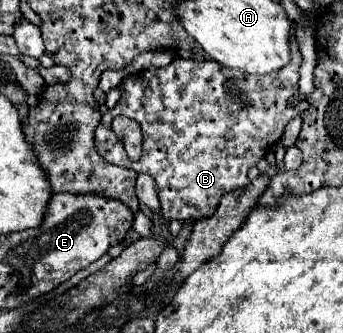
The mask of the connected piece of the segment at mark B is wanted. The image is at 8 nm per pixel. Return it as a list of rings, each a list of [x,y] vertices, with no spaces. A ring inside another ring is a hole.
[[[291,34],[291,60],[287,66],[273,74],[257,76],[241,70],[229,70],[213,60],[183,60],[175,58],[165,68],[147,68],[121,82],[123,96],[113,108],[115,116],[123,114],[141,124],[143,130],[143,154],[133,162],[135,172],[147,172],[155,184],[161,200],[161,210],[167,220],[201,220],[209,218],[219,200],[237,188],[249,184],[247,172],[255,166],[271,146],[275,146],[285,126],[305,110],[303,102],[291,102],[291,96],[299,92],[299,66],[301,52],[297,38]],[[179,202],[187,202],[191,208],[179,208]]]

